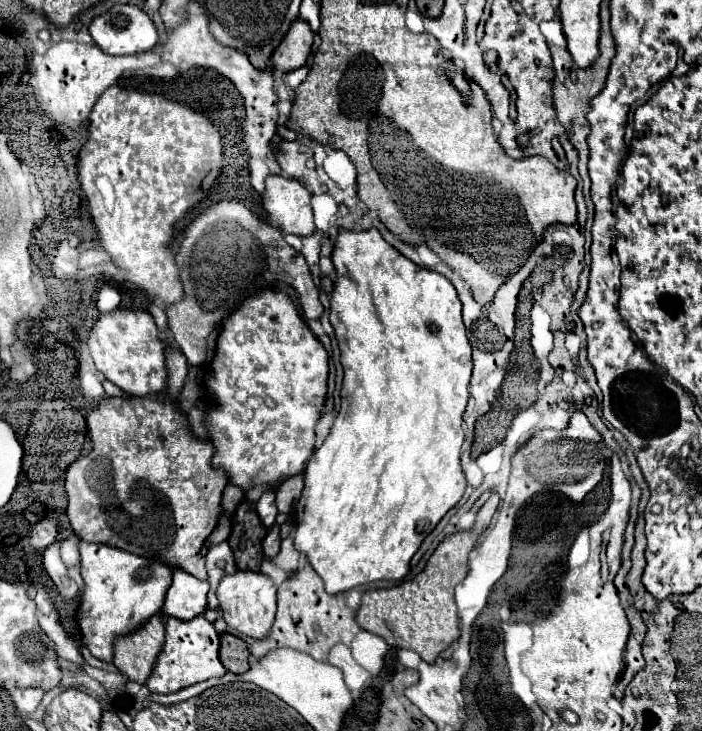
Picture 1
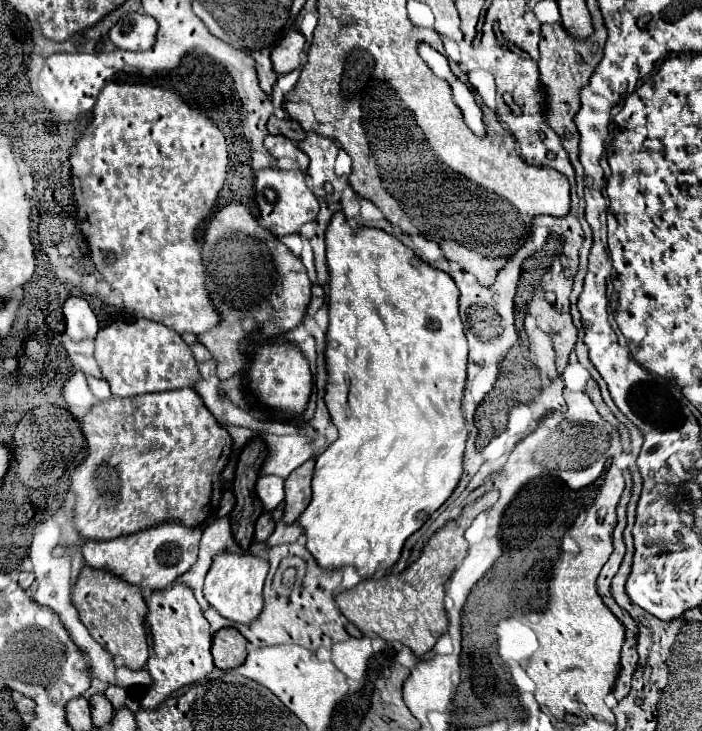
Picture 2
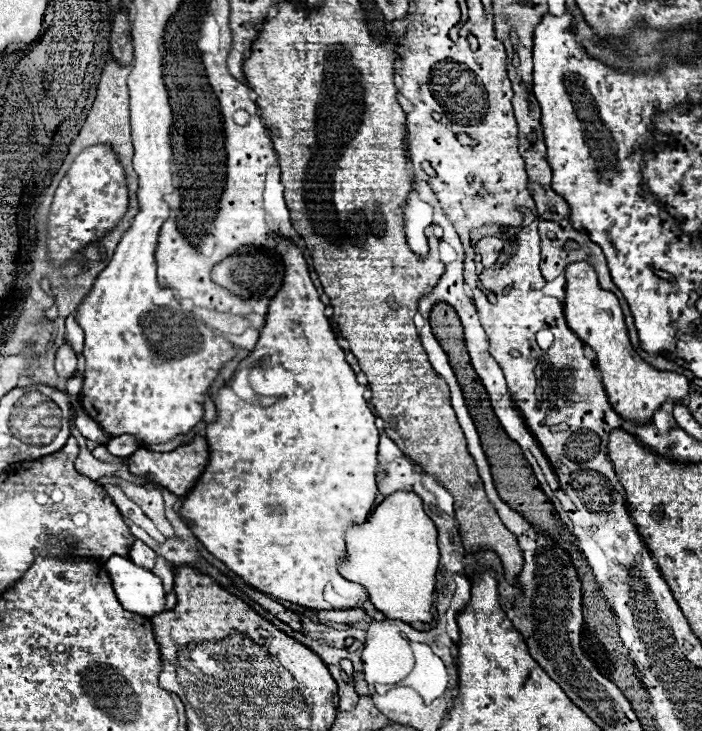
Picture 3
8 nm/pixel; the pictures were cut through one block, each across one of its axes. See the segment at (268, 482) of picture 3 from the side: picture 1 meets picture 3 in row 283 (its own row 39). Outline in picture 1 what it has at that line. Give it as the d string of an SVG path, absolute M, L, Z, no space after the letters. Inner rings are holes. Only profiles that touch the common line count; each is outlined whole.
M296 20L286 32L282 44L272 54L272 66L280 72L292 72L306 64L306 58L312 50L312 30L306 22Z

